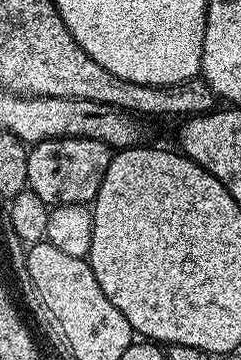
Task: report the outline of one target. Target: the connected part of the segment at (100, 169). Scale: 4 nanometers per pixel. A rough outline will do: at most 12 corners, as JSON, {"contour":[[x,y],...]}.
{"contour":[[66,136],[27,154],[27,187],[49,206],[90,205],[107,145]]}

